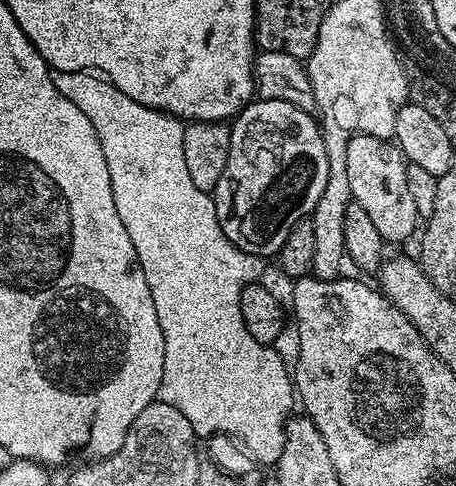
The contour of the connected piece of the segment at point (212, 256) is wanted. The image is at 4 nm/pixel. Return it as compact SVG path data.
M62 71L62 91L66 91L66 97L70 95L68 101L74 99L72 105L76 105L76 109L80 109L80 113L84 113L84 117L88 117L88 121L92 121L92 129L96 129L96 137L100 137L100 149L104 149L104 161L108 161L108 177L114 175L112 181L112 201L116 201L116 213L120 213L120 221L124 221L124 229L128 229L128 233L132 237L132 246L136 248L136 257L140 261L140 269L144 269L144 281L148 281L148 293L152 293L152 305L156 305L156 317L160 317L160 329L164 333L164 374L161 377L160 389L158 390L159 402L166 405L171 405L172 408L177 409L180 413L187 417L189 423L193 427L195 436L202 439L210 438L217 434L227 434L233 441L241 454L245 454L247 458L259 467L275 466L280 455L283 453L284 441L286 440L286 425L289 422L291 413L293 412L292 405L296 403L296 389L293 385L293 378L289 369L289 366L284 365L280 355L273 346L262 343L259 339L253 339L248 333L248 329L244 325L244 317L240 313L240 297L242 296L242 290L245 287L249 287L251 283L261 280L262 275L262 263L263 260L256 255L249 255L243 251L238 250L236 245L232 245L232 241L228 241L228 237L224 237L224 229L220 229L220 221L216 217L216 205L213 198L207 192L196 189L196 184L192 182L192 176L188 173L188 165L184 165L184 133L186 132L183 120L177 119L174 115L168 115L164 111L157 111L151 107L145 107L140 105L136 101L132 101L132 97L128 97L124 93L120 93L120 89L116 89L106 79L99 77L97 74L88 71Z

